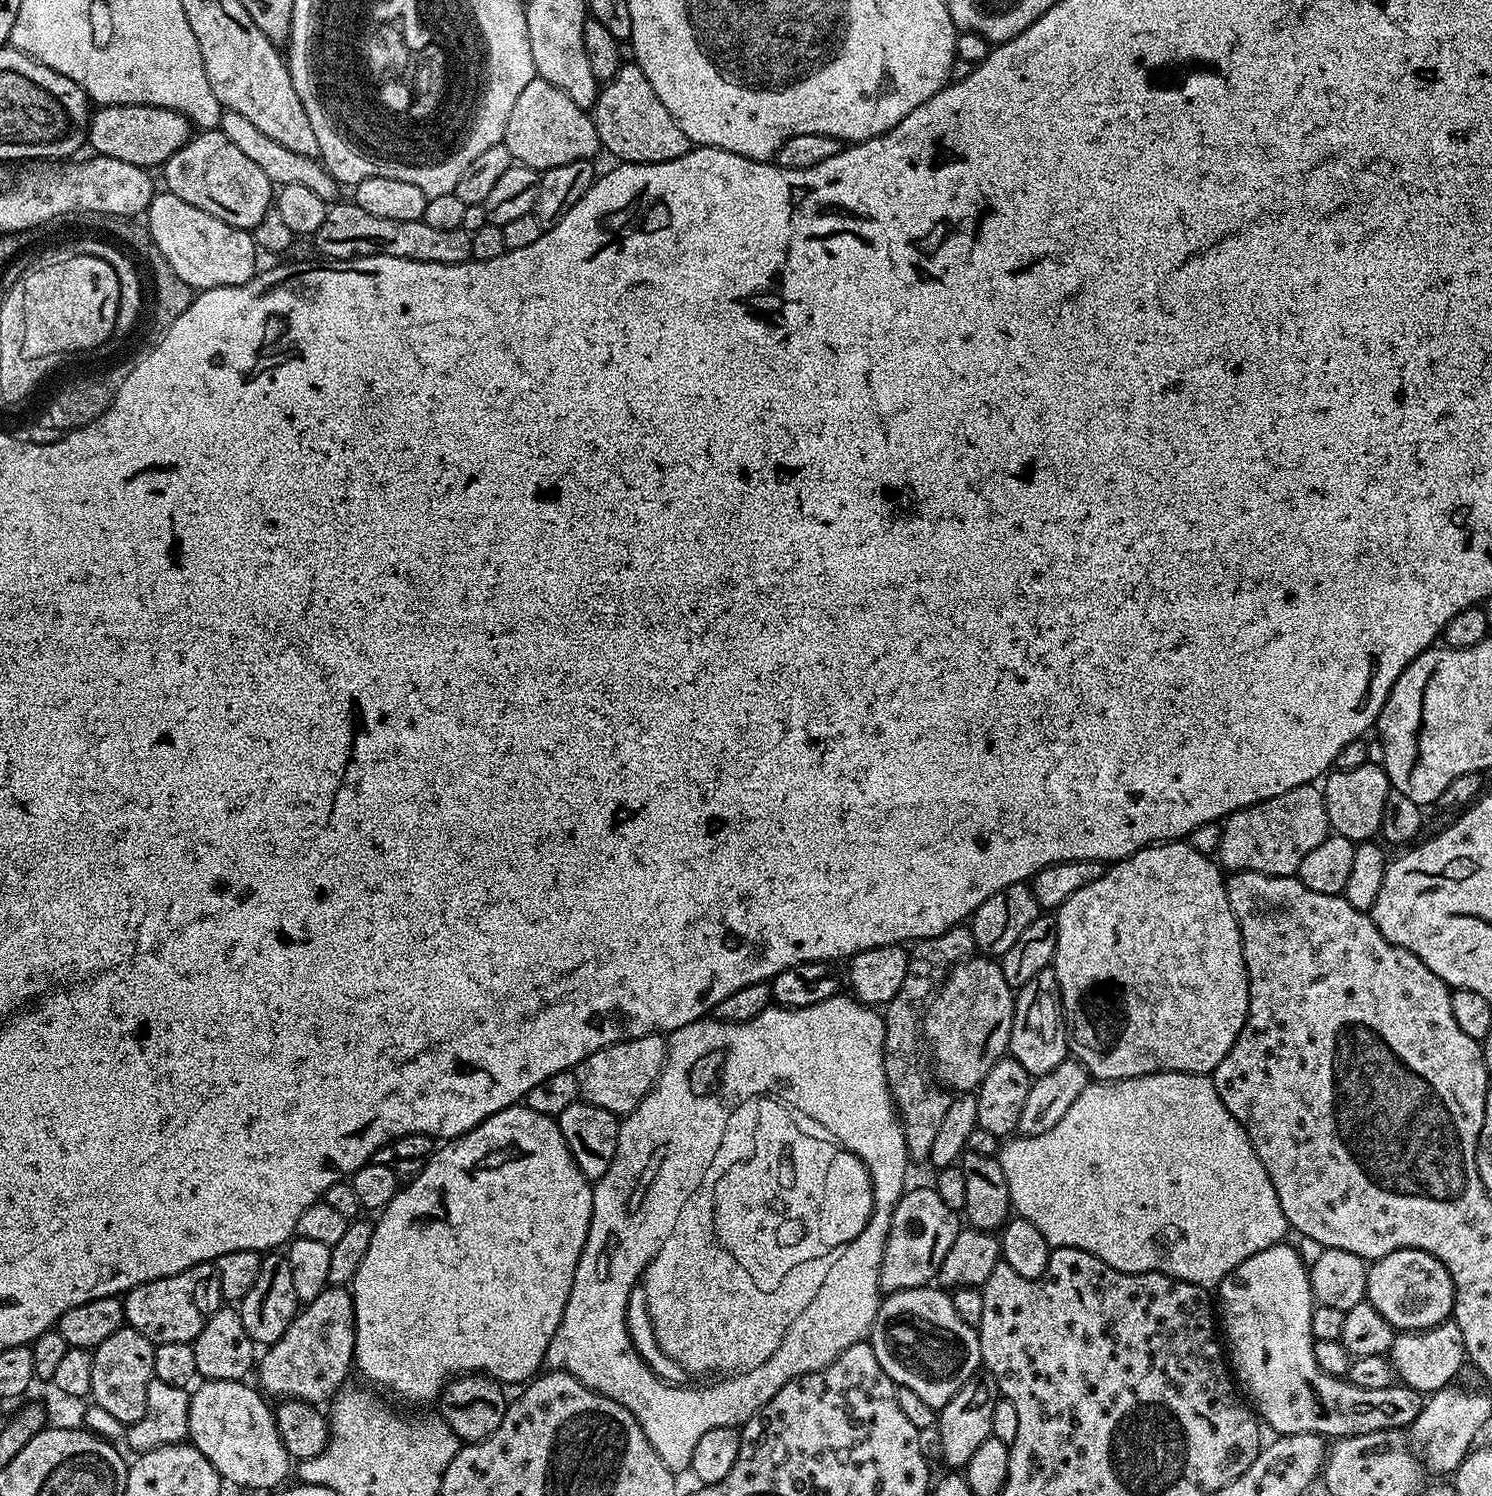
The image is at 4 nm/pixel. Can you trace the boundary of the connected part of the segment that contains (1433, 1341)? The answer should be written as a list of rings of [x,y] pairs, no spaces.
[[[1449,1318],[1443,1324],[1423,1330],[1404,1330],[1396,1335],[1390,1353],[1392,1368],[1399,1383],[1421,1394],[1431,1394],[1449,1387],[1465,1367],[1462,1330],[1458,1330],[1455,1319]]]

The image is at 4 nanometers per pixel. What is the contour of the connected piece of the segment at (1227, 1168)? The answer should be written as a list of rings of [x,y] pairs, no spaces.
[[[1155,1072],[1149,1076],[1139,1076],[1138,1078],[1130,1078],[1129,1080],[1119,1082],[1114,1080],[1089,1082],[1082,1090],[1082,1094],[1078,1094],[1078,1098],[1074,1098],[1074,1106],[1070,1106],[1066,1110],[1066,1114],[1062,1114],[1059,1122],[1054,1126],[1050,1126],[1050,1130],[1046,1130],[1046,1134],[1038,1134],[1037,1136],[1017,1135],[1015,1138],[1005,1139],[1000,1145],[998,1159],[1002,1166],[1002,1174],[1006,1174],[1006,1186],[1008,1187],[1010,1202],[1012,1203],[1011,1211],[1019,1219],[1038,1226],[1038,1234],[1042,1234],[1042,1238],[1046,1238],[1046,1242],[1052,1248],[1077,1248],[1078,1250],[1086,1250],[1119,1272],[1161,1272],[1163,1276],[1173,1276],[1176,1280],[1185,1280],[1205,1290],[1212,1290],[1221,1283],[1230,1271],[1241,1266],[1242,1262],[1253,1257],[1254,1254],[1258,1254],[1259,1251],[1281,1243],[1286,1237],[1284,1235],[1289,1235],[1290,1232],[1288,1219],[1286,1218],[1286,1214],[1282,1214],[1282,1206],[1278,1202],[1278,1194],[1274,1194],[1274,1182],[1270,1182],[1270,1174],[1266,1174],[1266,1166],[1262,1166],[1262,1162],[1256,1159],[1256,1151],[1252,1143],[1248,1140],[1246,1130],[1236,1121],[1234,1114],[1230,1114],[1230,1110],[1226,1110],[1222,1098],[1218,1094],[1218,1090],[1212,1085],[1212,1077],[1208,1074],[1198,1072]]]

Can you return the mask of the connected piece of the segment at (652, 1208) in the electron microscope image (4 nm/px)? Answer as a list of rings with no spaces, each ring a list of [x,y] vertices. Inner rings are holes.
[[[837,994],[826,998],[822,1002],[818,1002],[814,1006],[806,1006],[805,1008],[769,1006],[762,1014],[758,1014],[758,1018],[754,1018],[750,1022],[742,1022],[741,1024],[731,1024],[715,1018],[705,1018],[703,1020],[695,1020],[678,1030],[674,1030],[667,1037],[664,1069],[660,1072],[655,1086],[648,1091],[646,1098],[642,1098],[642,1102],[638,1102],[638,1106],[633,1112],[629,1112],[627,1116],[620,1120],[618,1150],[614,1154],[614,1162],[610,1162],[610,1170],[606,1170],[606,1174],[602,1174],[602,1178],[595,1181],[592,1189],[592,1217],[590,1218],[590,1224],[674,1224],[674,1222],[680,1222],[682,1218],[686,1220],[690,1216],[690,1212],[686,1208],[686,1202],[688,1202],[686,1196],[696,1186],[704,1186],[702,1182],[716,1182],[716,1184],[708,1184],[708,1186],[716,1186],[714,1188],[716,1196],[718,1196],[718,1190],[722,1188],[722,1182],[724,1182],[726,1202],[728,1202],[728,1194],[730,1194],[730,1198],[734,1194],[736,1196],[754,1196],[754,1194],[764,1194],[766,1196],[766,1194],[772,1194],[772,1192],[764,1192],[764,1188],[766,1188],[766,1184],[772,1184],[772,1180],[776,1180],[778,1176],[782,1178],[782,1170],[792,1170],[792,1146],[794,1146],[796,1140],[790,1136],[790,1132],[786,1132],[786,1136],[780,1136],[780,1134],[770,1136],[770,1126],[762,1126],[760,1124],[760,1106],[762,1106],[762,1102],[774,1102],[776,1106],[780,1106],[780,1110],[784,1114],[806,1114],[806,1116],[810,1116],[812,1120],[816,1120],[818,1124],[824,1126],[824,1128],[794,1128],[792,1126],[792,1130],[796,1130],[796,1132],[798,1130],[830,1130],[840,1140],[838,1146],[844,1150],[844,1154],[842,1156],[834,1156],[834,1154],[830,1156],[834,1160],[828,1160],[828,1166],[826,1166],[826,1172],[824,1172],[824,1180],[818,1184],[818,1186],[822,1186],[820,1194],[816,1196],[818,1202],[814,1202],[814,1198],[812,1198],[808,1202],[808,1208],[814,1208],[814,1204],[818,1204],[816,1208],[820,1208],[820,1216],[822,1216],[824,1224],[828,1222],[828,1226],[834,1226],[834,1222],[836,1222],[836,1226],[844,1226],[844,1240],[840,1240],[836,1236],[836,1228],[832,1228],[834,1230],[832,1236],[824,1236],[824,1234],[820,1236],[818,1234],[818,1238],[822,1238],[822,1240],[818,1240],[820,1248],[814,1248],[814,1254],[808,1254],[806,1260],[796,1260],[796,1264],[788,1264],[788,1268],[786,1268],[784,1276],[778,1280],[778,1284],[774,1288],[770,1288],[770,1290],[764,1290],[764,1288],[760,1288],[754,1282],[750,1272],[736,1258],[736,1254],[726,1246],[726,1242],[722,1238],[716,1238],[716,1234],[702,1234],[702,1236],[588,1236],[586,1238],[586,1246],[578,1258],[578,1266],[574,1274],[574,1286],[570,1290],[570,1298],[566,1302],[566,1310],[562,1314],[562,1322],[558,1326],[558,1330],[554,1330],[554,1338],[550,1338],[550,1346],[544,1355],[544,1364],[549,1369],[570,1373],[571,1376],[575,1376],[576,1379],[582,1381],[590,1391],[602,1394],[606,1398],[618,1402],[626,1410],[630,1410],[632,1417],[642,1426],[650,1446],[654,1446],[654,1450],[660,1455],[662,1462],[666,1462],[666,1466],[674,1474],[687,1473],[691,1469],[692,1459],[694,1458],[694,1446],[698,1446],[698,1441],[702,1439],[702,1434],[706,1434],[706,1430],[712,1428],[704,1422],[706,1414],[708,1414],[704,1410],[704,1406],[708,1408],[710,1402],[714,1402],[710,1396],[708,1398],[706,1396],[698,1396],[698,1402],[694,1400],[694,1404],[702,1406],[702,1408],[698,1408],[700,1414],[704,1414],[700,1420],[694,1420],[694,1424],[690,1424],[690,1420],[686,1418],[686,1404],[690,1404],[690,1398],[694,1396],[694,1394],[686,1392],[686,1386],[730,1386],[730,1388],[726,1388],[726,1392],[716,1392],[714,1398],[716,1400],[718,1400],[718,1396],[720,1396],[720,1400],[726,1398],[726,1404],[730,1406],[730,1410],[726,1414],[726,1422],[728,1422],[728,1416],[730,1416],[730,1422],[735,1422],[737,1426],[742,1426],[756,1411],[762,1406],[766,1406],[766,1402],[770,1402],[770,1398],[774,1398],[774,1394],[778,1394],[778,1390],[782,1390],[782,1386],[786,1386],[786,1382],[796,1380],[807,1372],[817,1372],[826,1366],[830,1366],[830,1362],[834,1362],[838,1358],[838,1354],[842,1354],[845,1348],[861,1343],[871,1333],[872,1323],[880,1309],[882,1299],[880,1290],[882,1254],[884,1253],[886,1238],[890,1230],[890,1218],[894,1214],[901,1196],[906,1191],[904,1179],[908,1176],[910,1157],[904,1131],[896,1114],[896,1106],[892,1103],[892,1095],[888,1089],[886,1074],[884,1073],[884,1017],[875,1007],[861,1004],[859,1000],[848,994],[845,994],[845,996]],[[788,1280],[792,1280],[794,1282],[792,1286],[798,1288],[792,1296],[802,1300],[802,1304],[796,1306],[796,1308],[802,1308],[802,1312],[804,1312],[804,1304],[806,1304],[808,1310],[796,1322],[796,1326],[790,1330],[790,1334],[788,1334],[786,1342],[782,1344],[780,1352],[766,1354],[760,1360],[752,1360],[752,1362],[734,1366],[734,1368],[742,1368],[742,1370],[738,1370],[738,1374],[720,1374],[720,1362],[722,1362],[722,1366],[728,1366],[728,1358],[720,1358],[720,1354],[716,1354],[716,1352],[720,1352],[720,1350],[728,1352],[726,1344],[736,1344],[734,1346],[736,1352],[734,1352],[734,1360],[732,1360],[732,1364],[736,1364],[736,1362],[740,1362],[740,1358],[738,1358],[740,1356],[740,1344],[742,1344],[742,1360],[744,1360],[744,1358],[758,1356],[758,1332],[762,1332],[764,1336],[766,1334],[768,1336],[770,1334],[776,1336],[776,1320],[782,1318],[780,1314],[782,1314],[784,1306],[776,1308],[776,1304],[772,1304],[772,1296],[774,1296],[776,1288],[782,1286]]]

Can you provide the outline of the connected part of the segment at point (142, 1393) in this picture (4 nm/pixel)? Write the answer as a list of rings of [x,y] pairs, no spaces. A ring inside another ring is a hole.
[[[127,1326],[114,1330],[114,1334],[110,1334],[110,1338],[106,1338],[106,1342],[92,1352],[94,1374],[90,1374],[91,1399],[125,1426],[138,1422],[138,1418],[146,1414],[146,1386],[154,1378],[155,1353],[156,1345],[152,1341]]]

